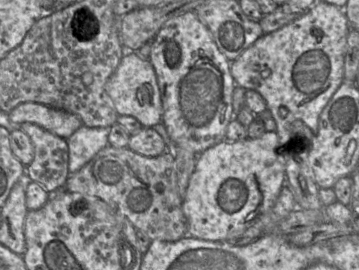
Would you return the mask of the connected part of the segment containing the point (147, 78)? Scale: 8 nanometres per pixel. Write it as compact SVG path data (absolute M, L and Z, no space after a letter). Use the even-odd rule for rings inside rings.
M125 52L118 67L107 80L105 91L111 98L118 115L132 116L145 128L152 128L154 125L162 122L162 101L155 70L149 60L140 58L136 52Z

